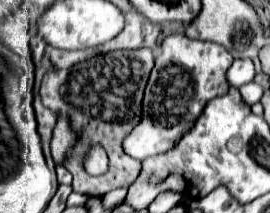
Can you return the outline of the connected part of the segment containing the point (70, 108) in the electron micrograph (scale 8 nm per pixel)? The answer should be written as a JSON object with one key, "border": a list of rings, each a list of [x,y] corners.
{"border":[[[140,48],[140,50],[114,50],[98,54],[90,60],[74,64],[72,68],[50,70],[44,74],[40,86],[42,104],[46,108],[52,108],[54,114],[70,118],[76,138],[84,140],[84,144],[86,142],[102,144],[110,158],[108,172],[100,176],[88,176],[82,164],[66,164],[64,160],[62,162],[64,168],[68,168],[74,176],[72,180],[74,192],[86,196],[104,196],[114,188],[128,188],[138,178],[140,162],[122,152],[122,136],[126,136],[126,132],[130,132],[130,128],[134,128],[134,124],[138,122],[138,116],[142,112],[142,94],[152,68],[154,68],[152,50]]]}

